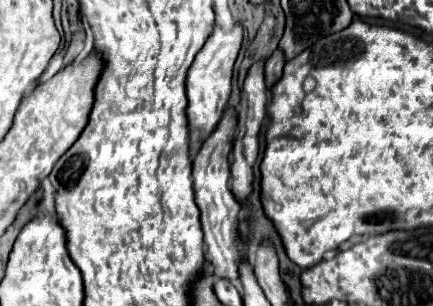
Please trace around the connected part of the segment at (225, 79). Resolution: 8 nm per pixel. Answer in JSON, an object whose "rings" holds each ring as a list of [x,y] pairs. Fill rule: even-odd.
{"rings":[[[236,24],[230,32],[222,32],[218,26],[214,28],[212,36],[204,44],[202,52],[198,52],[194,64],[190,66],[188,78],[186,78],[186,116],[188,116],[188,128],[190,128],[190,142],[192,142],[192,156],[200,148],[200,144],[214,132],[216,124],[222,118],[222,112],[230,98],[230,80],[232,80],[232,66],[236,62],[240,44],[242,44],[242,24]]]}

